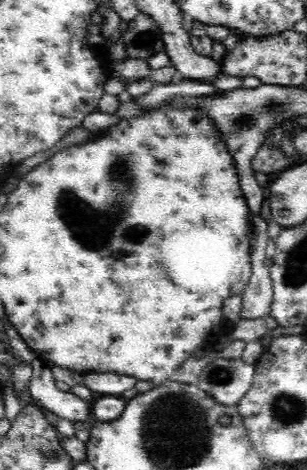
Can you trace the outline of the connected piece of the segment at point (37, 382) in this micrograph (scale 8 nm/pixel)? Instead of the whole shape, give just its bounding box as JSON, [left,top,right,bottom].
[30,356,92,422]

